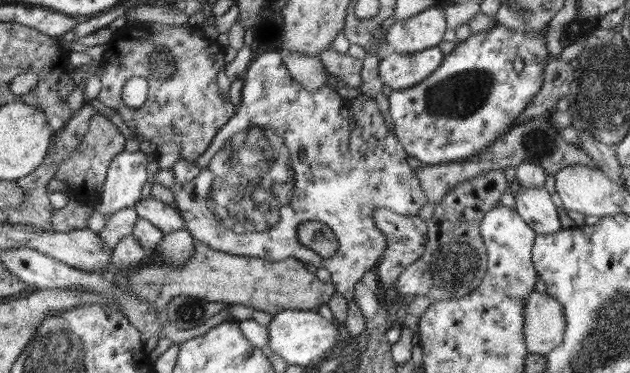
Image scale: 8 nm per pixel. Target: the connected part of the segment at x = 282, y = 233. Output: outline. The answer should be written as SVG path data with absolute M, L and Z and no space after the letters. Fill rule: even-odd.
M266 51L260 54L254 62L248 65L246 75L243 77L241 106L236 108L235 113L228 119L228 122L217 132L217 135L212 139L212 144L195 160L195 164L201 168L201 172L190 183L182 183L182 190L178 190L178 192L184 192L186 198L184 196L176 196L174 206L184 219L185 229L193 238L198 242L207 244L214 250L236 256L251 256L252 258L263 258L270 261L279 261L294 257L303 263L310 262L317 269L326 268L331 274L331 281L335 286L336 292L342 294L348 301L348 318L346 320L348 336L357 339L366 329L366 320L360 309L358 309L356 302L354 302L353 294L356 283L361 280L366 272L373 270L377 266L387 245L386 236L376 228L374 219L372 218L373 210L376 207L386 207L402 216L414 216L418 214L419 210L427 203L427 198L419 183L416 171L406 161L409 157L406 149L399 143L393 132L386 127L375 100L366 98L361 92L341 96L335 90L328 87L328 85L321 86L317 91L309 91L290 76L289 70L283 63L282 55L278 51ZM306 220L324 222L324 224L327 224L332 229L339 242L339 248L333 257L322 258L311 249L307 249L298 243L298 226Z

